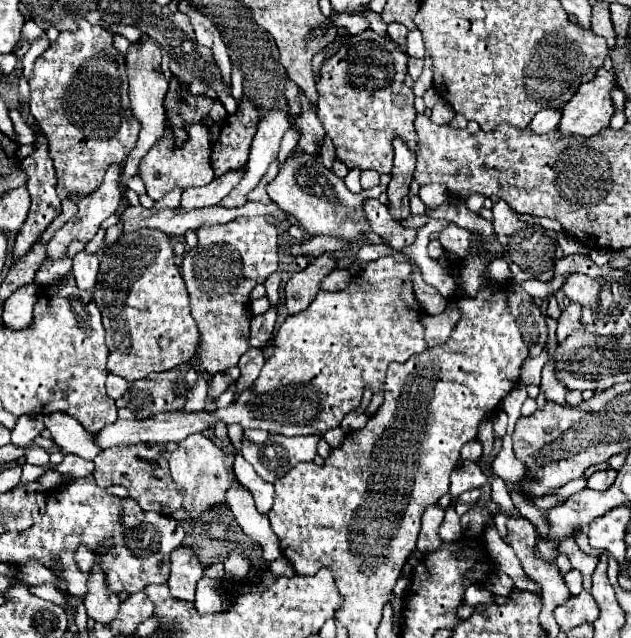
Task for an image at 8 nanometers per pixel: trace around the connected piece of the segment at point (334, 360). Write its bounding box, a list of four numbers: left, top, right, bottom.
[95,258,427,450]

